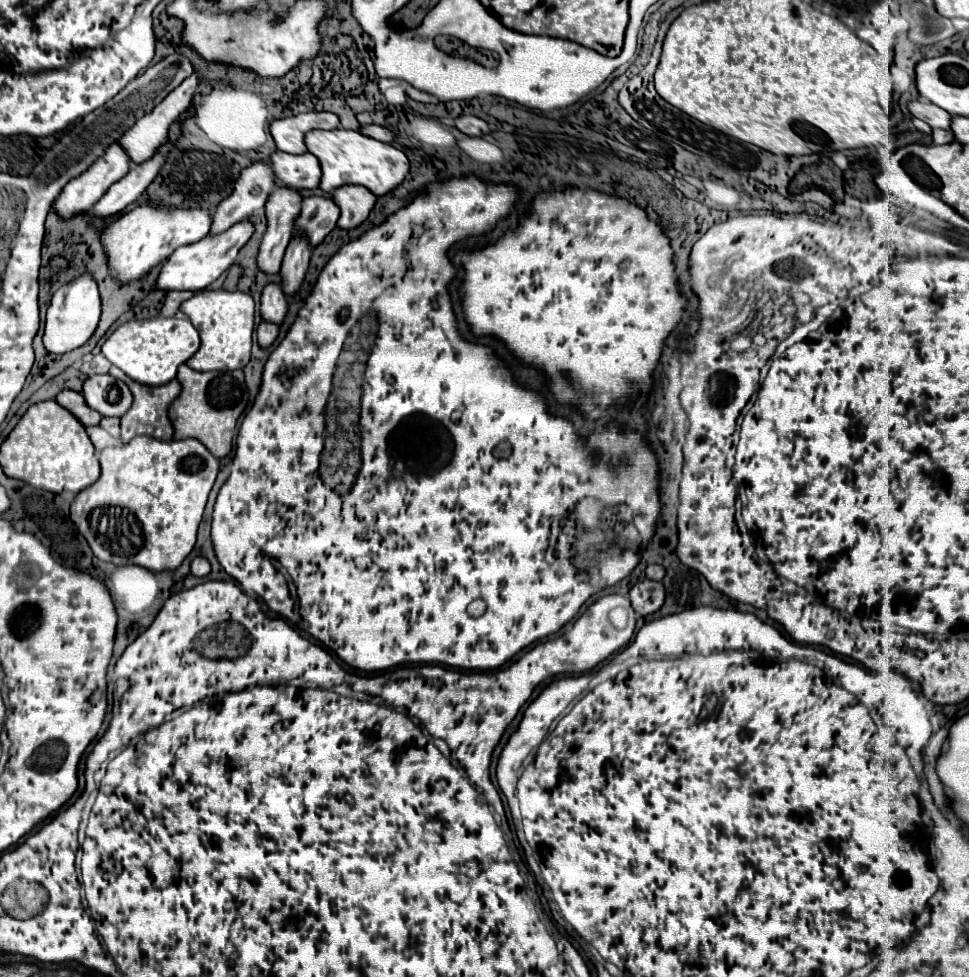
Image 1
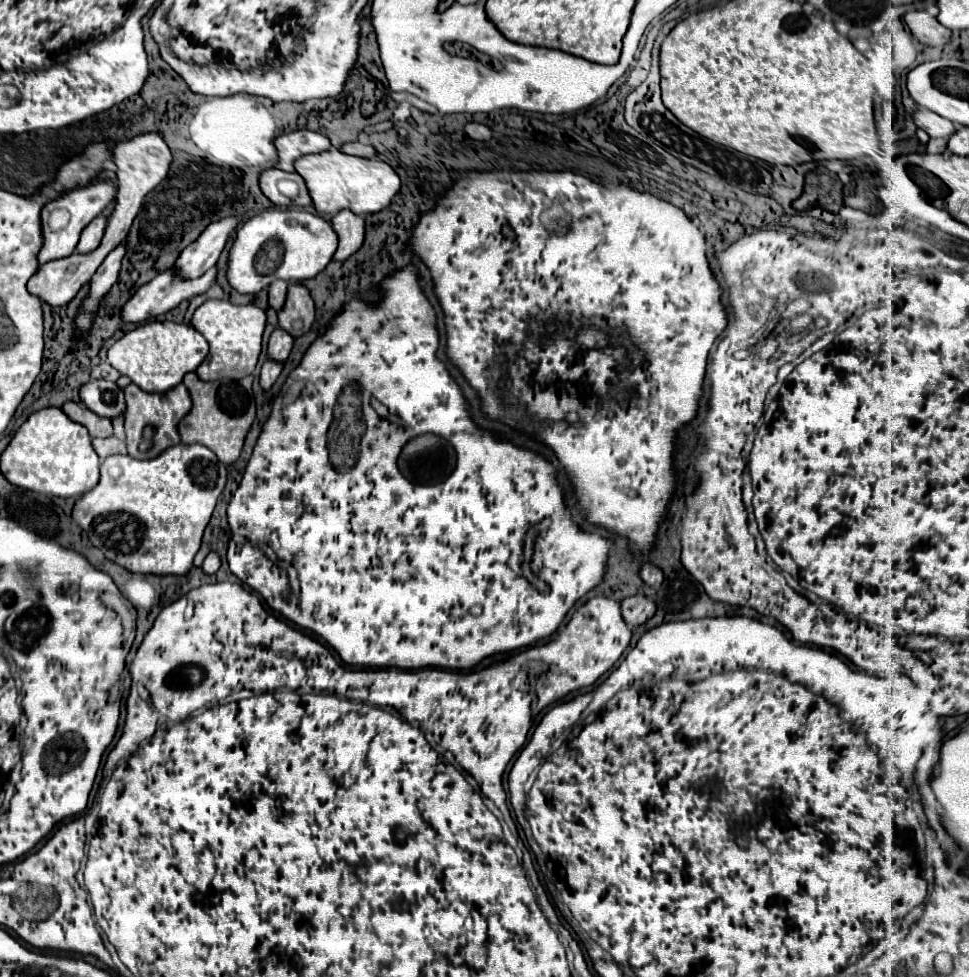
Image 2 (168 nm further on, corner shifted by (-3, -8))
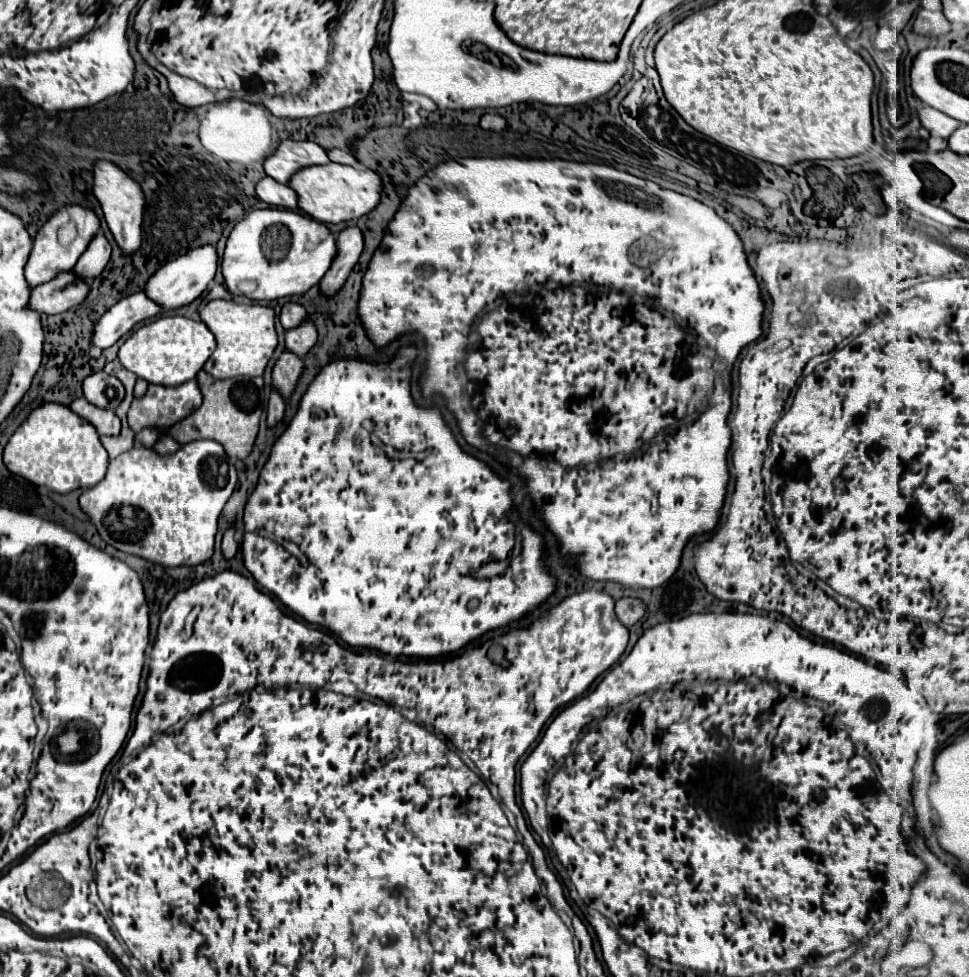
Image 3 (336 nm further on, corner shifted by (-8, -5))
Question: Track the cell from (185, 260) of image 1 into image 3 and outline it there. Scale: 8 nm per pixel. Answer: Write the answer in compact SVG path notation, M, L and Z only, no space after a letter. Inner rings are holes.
M134 293L130 297L124 297L100 317L90 343L98 349L112 347L122 335L132 331L138 323L158 315L160 311L162 309L154 301L150 301L146 293Z

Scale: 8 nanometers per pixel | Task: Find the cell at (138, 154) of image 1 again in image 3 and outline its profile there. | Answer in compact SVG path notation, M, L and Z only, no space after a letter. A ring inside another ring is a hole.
M72 271L60 273L56 279L32 289L28 309L44 315L58 315L82 303L88 291L88 285L84 285L84 281L78 281Z

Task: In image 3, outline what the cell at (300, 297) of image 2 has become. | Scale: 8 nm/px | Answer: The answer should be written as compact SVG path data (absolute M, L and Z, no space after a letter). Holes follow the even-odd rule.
M304 321L300 327L290 329L286 333L286 349L300 359L314 347L316 343L316 327L312 321Z

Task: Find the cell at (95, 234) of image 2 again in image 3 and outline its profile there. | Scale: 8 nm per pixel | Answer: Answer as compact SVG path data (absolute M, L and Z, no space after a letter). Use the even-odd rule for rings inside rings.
M98 233L88 245L88 249L82 253L82 257L78 259L72 271L82 281L92 281L104 271L104 267L108 265L108 259L110 259L110 243L106 241L104 233Z

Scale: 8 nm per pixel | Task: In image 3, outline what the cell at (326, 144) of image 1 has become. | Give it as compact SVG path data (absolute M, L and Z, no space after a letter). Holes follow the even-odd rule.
M314 165L300 169L288 185L298 195L298 207L314 217L320 223L344 223L344 221L356 221L358 217L370 213L380 203L382 183L380 177L370 169L354 169L348 165Z

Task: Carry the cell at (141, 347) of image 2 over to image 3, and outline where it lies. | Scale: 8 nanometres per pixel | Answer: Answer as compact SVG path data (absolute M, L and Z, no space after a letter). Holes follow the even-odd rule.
M168 315L146 323L138 331L134 331L120 347L118 359L128 371L136 373L148 383L174 387L194 379L214 349L216 339L202 321L192 321L180 315Z

